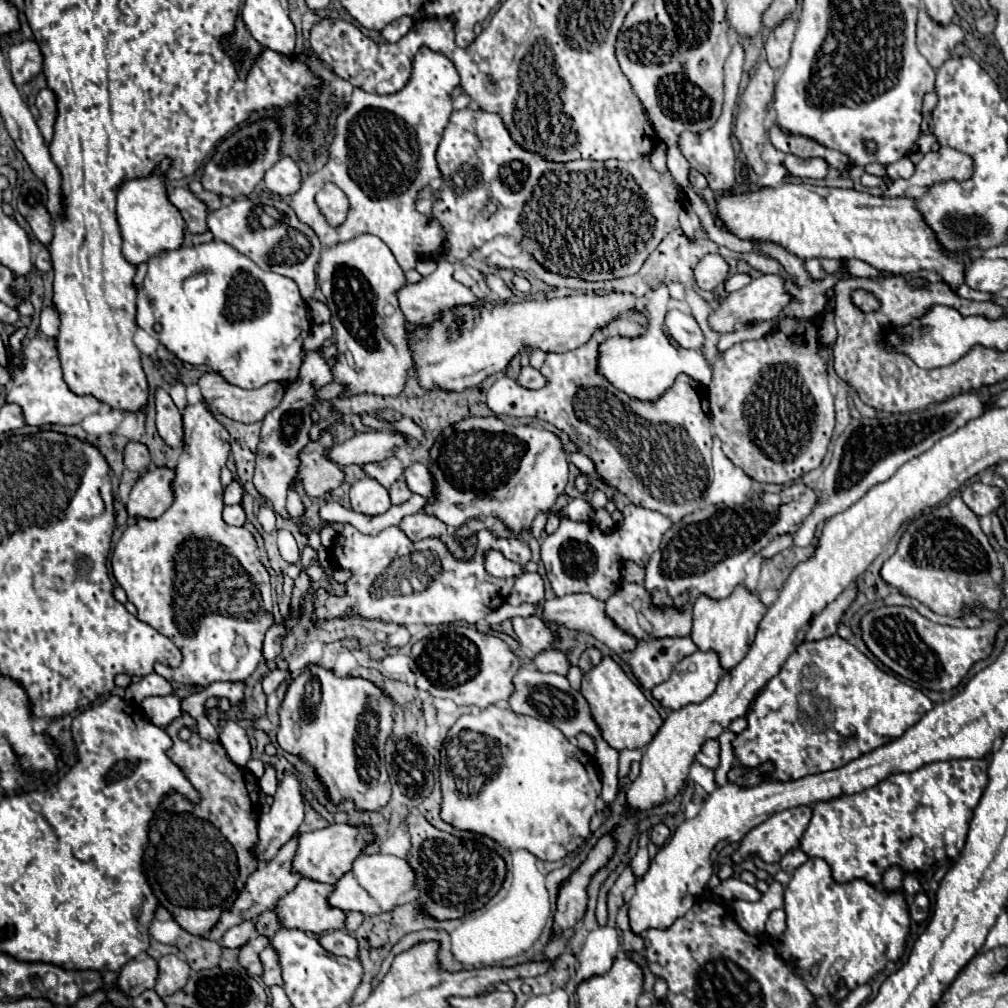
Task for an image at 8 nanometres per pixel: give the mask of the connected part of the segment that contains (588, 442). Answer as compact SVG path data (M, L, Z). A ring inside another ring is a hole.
M614 321L602 327L592 335L588 343L584 343L578 349L566 351L566 353L548 353L546 361L542 365L542 375L548 379L546 387L540 391L528 391L520 387L510 377L500 377L496 383L488 389L488 407L496 415L514 415L514 417L536 417L542 421L548 421L556 429L564 431L570 441L578 447L582 455L592 459L596 465L596 475L616 491L620 491L624 497L628 497L634 505L660 511L670 521L678 523L684 515L696 511L702 503L702 493L708 483L708 473L704 467L704 461L708 457L708 451L712 449L712 431L710 431L710 407L706 395L700 395L696 389L680 389L680 387L702 387L688 375L680 375L674 383L674 389L666 391L658 401L654 403L642 403L630 399L626 393L614 389L606 379L602 379L596 373L596 361L598 361L598 345L612 337L612 335L626 335L634 337L642 333L642 327L634 321Z

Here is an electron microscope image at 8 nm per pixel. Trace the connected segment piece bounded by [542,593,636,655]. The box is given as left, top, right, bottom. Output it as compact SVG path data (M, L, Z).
M578 593L578 595L566 595L566 597L554 597L550 601L544 603L542 607L544 611L544 621L550 625L564 625L568 629L576 629L576 631L584 631L594 635L598 641L602 641L604 645L608 645L616 655L622 651L632 651L636 647L636 639L630 637L628 633L624 633L622 629L618 629L614 625L612 619L608 619L604 615L604 603L594 599L588 593Z

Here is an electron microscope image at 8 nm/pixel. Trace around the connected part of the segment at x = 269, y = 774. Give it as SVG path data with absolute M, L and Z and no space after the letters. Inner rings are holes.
M266 765L266 771L260 779L260 789L266 793L266 795L274 795L276 793L276 787L278 787L278 779L276 779L276 769L272 765Z

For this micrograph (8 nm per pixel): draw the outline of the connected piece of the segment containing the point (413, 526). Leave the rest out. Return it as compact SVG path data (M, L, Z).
M416 513L416 515L408 515L400 521L398 525L408 539L412 539L414 543L420 539L428 539L428 537L442 537L446 535L446 525L442 521L438 521L436 517L430 517L426 513Z

